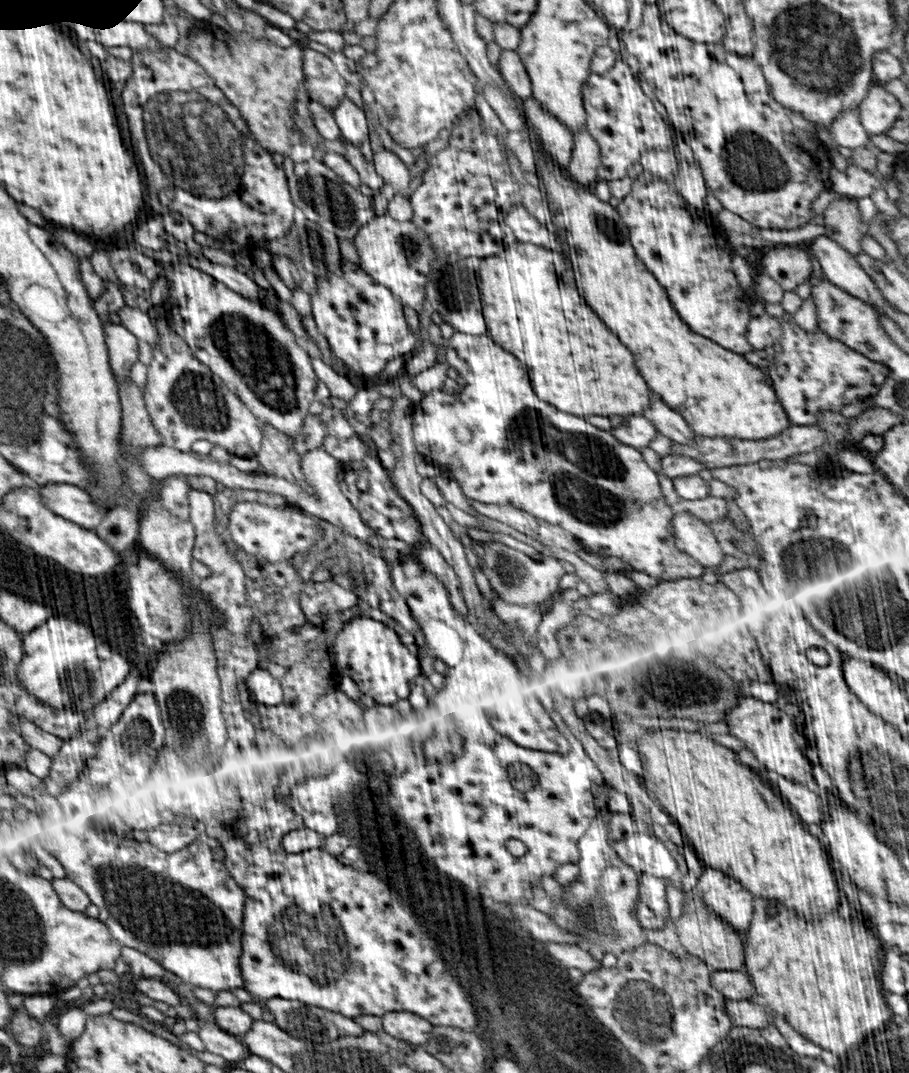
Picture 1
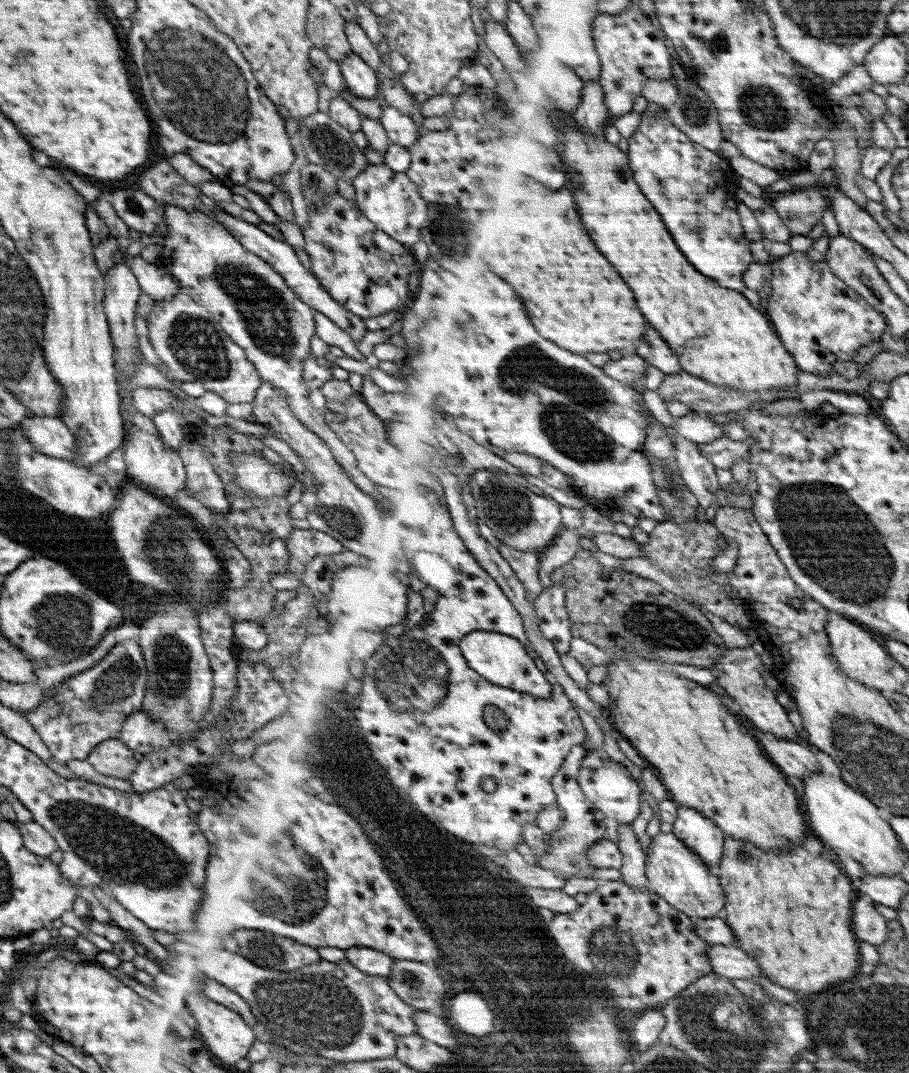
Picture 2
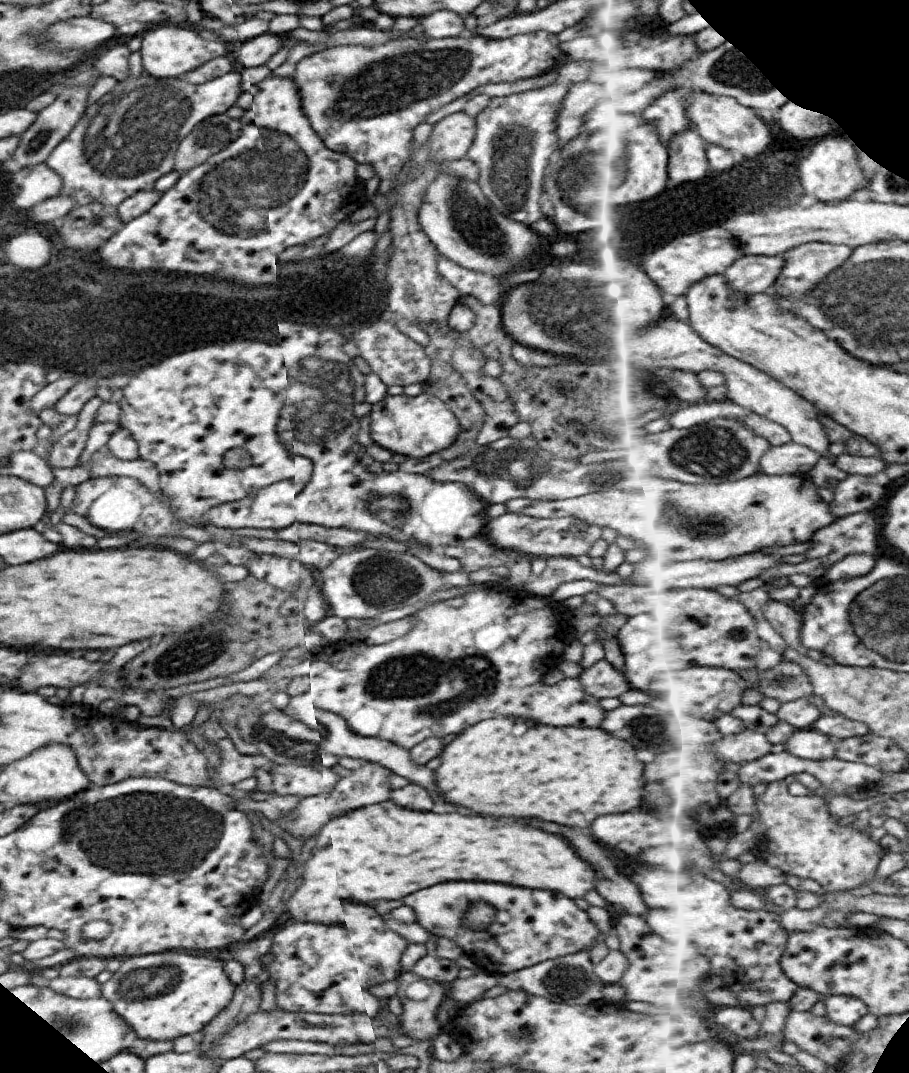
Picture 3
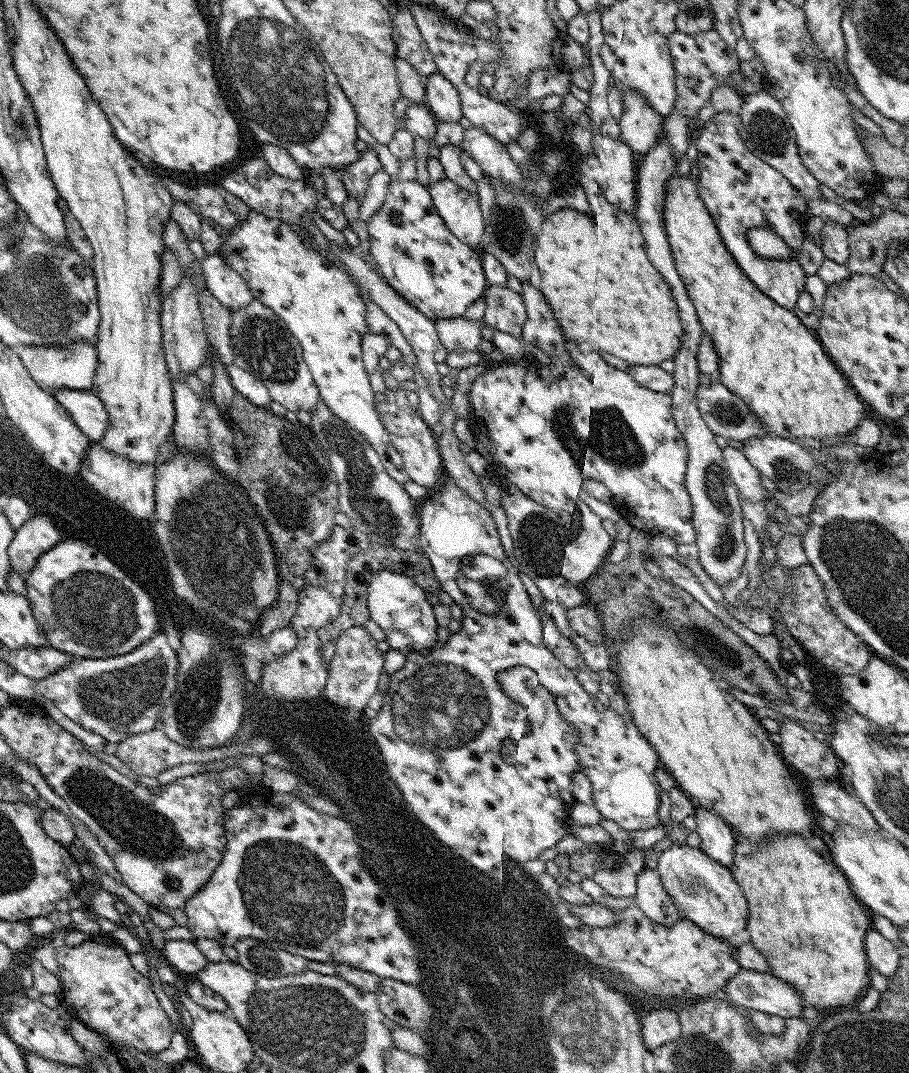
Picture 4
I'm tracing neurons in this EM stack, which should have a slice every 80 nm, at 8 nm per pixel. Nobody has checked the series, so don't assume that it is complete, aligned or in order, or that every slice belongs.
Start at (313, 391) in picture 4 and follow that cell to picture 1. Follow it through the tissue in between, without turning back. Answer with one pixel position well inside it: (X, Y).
(187, 403)

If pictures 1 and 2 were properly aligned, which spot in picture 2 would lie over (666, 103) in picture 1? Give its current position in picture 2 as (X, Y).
(676, 43)

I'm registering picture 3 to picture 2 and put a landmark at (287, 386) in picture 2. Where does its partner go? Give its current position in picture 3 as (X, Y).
(633, 508)

